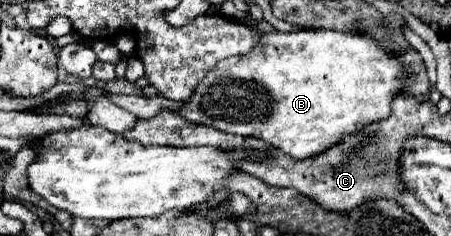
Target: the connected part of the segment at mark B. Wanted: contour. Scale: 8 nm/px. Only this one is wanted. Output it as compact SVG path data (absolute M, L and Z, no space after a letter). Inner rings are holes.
M323 29L293 33L271 31L259 35L261 39L249 53L221 59L215 69L207 71L191 99L179 109L179 115L219 131L263 139L291 159L307 159L323 153L329 145L335 145L345 133L355 133L365 129L371 121L385 119L391 111L391 99L401 93L403 65L399 65L395 57L387 57L387 53L383 53L367 35Z

